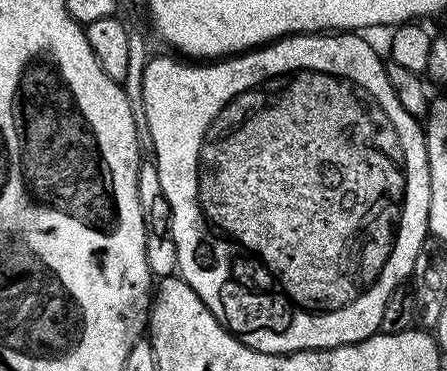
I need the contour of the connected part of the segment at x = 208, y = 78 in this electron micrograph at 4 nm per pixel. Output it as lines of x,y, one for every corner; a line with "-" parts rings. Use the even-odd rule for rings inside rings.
329,31
329,32
326,32
326,33
325,33
325,34
324,34
324,35
322,35
322,34
320,34
320,33
303,33
303,34
300,34
300,35
294,35
294,36
292,36
292,37
283,37
283,38
281,38
281,40
280,40
280,41
271,41
271,42
269,42
269,44
268,44
268,45
263,45
263,46
260,46
260,47
258,47
258,48
255,48
255,49
251,49
251,50
248,50
248,51
246,51
246,52
244,52
244,53
238,53
238,54
236,54
236,55
230,55
230,56
227,56
227,57
223,57
223,58
220,58
220,59
217,59
217,60
214,60
214,61
213,61
213,62
212,62
212,63
190,63
190,62
189,62
189,61
188,61
188,60
185,60
185,59
182,59
182,58
181,58
181,57
180,57
180,56
177,56
177,55
169,55
169,56
173,56
173,57
153,57
153,58
151,58
151,59
150,59
150,61
149,61
149,62
147,62
147,63
146,63
146,65
145,65
145,70
143,70
143,71
142,71
142,73
141,73
141,97
142,97
142,99
143,99
143,100
145,100
145,121
144,121
144,117
143,117
143,125
144,125
144,128
145,128
145,125
146,125
146,127
147,127
147,128
149,128
149,137
150,137
150,139
151,139
151,140
153,140
153,153
154,153
154,155
153,155
153,154
152,154
152,156
153,156
153,157
154,157
154,158
155,158
155,164
156,164
156,167
157,167
157,170
158,170
158,171
159,171
159,183
163,183
163,195
164,195
164,196
165,196
165,198
166,198
166,199
167,199
167,203
168,203
168,204
169,204
169,231
170,231
170,233
172,233
172,235
173,235
173,238
174,238
174,239
175,239
175,251
176,251
176,252
177,252
177,267
178,267
178,270
179,270
179,275
180,275
180,276
181,276
181,278
182,278
182,279
184,279
184,280
185,280
185,282
187,282
187,284
189,284
189,285
190,285
190,287
192,287
192,288
193,288
193,290
194,290
194,291
195,291
195,295
199,295
199,299
200,299
200,300
201,300
201,301
202,301
202,302
203,302
203,304
204,304
204,305
206,305
206,307
208,307
208,309
209,309
209,310
210,310
210,311
212,311
212,312
213,312
213,314
215,314
215,316
216,316
216,317
217,317
217,319
218,319
218,321
220,321
220,322
221,322
221,324
222,324
222,325
224,325
224,326
225,326
225,328
226,328
226,329
228,329
228,330
229,330
229,332
230,332
230,333
232,333
232,334
233,334
233,336
234,336
234,337
237,337
237,338
239,338
239,340
241,340
241,341
242,341
242,342
243,342
243,343
244,343
244,344
245,344
245,345
246,345
246,346
247,346
247,347
251,347
251,348
252,348
252,349
254,349
254,350
255,350
255,351
259,351
259,352
260,352
260,353
283,353
283,354
286,354
286,353
304,353
304,352
305,352
305,350
306,350
306,349
334,349
334,348
335,348
335,347
339,347
339,346
340,346
340,345
354,345
354,344
355,344
355,343
359,343
359,342
360,342
360,341
362,341
362,340
363,340
363,339
367,339
367,338
368,338
368,337
371,337
371,336
373,336
373,334
374,334
374,333
376,333
376,332
378,332
378,330
380,330
380,328
381,328
381,320
382,320
382,319
383,319
383,306
385,306
385,304
387,304
387,298
388,298
388,297
389,297
389,296
391,296
391,291
395,291
395,287
399,287
399,286
400,286
400,285
404,285
404,284
406,284
406,282
408,282
408,281
409,281
409,280
410,280
410,277
411,277
411,274
412,274
412,271
413,271
413,268
414,268
414,267
415,267
415,259
416,259
416,258
417,258
417,256
418,256
418,255
419,255
419,251
420,251
420,250
421,250
421,244
422,244
422,243
423,243
423,242
425,242
425,240
426,240
426,239
427,239
427,238
428,238
428,237
429,237
429,236
430,236
430,231
429,231
429,204
430,204
430,203
431,203
431,183
430,183
430,182
429,182
429,172
428,172
428,171
427,171
427,151
426,151
426,150
425,150
425,134
424,134
424,132
423,132
423,129
422,129
422,126
421,126
421,125
420,125
420,124
419,124
419,121
418,121
418,118
416,118
416,117
412,117
412,116
411,116
411,114
409,114
409,112
407,112
407,111
406,111
406,109
405,109
405,108
404,108
404,107
403,107
403,103
399,103
399,99
398,99
398,98
397,98
397,96
396,96
396,95
395,95
395,91
394,91
394,90
393,90
393,88
392,88
392,87
391,87
391,83
390,83
390,82
389,82
389,76
388,76
388,75
387,75
387,71
386,71
386,70
385,70
385,66
386,66
386,62
385,62
385,61
384,61
384,60
383,60
383,57
382,57
382,61
381,61
381,57
380,57
380,55
379,55
379,54
377,54
377,53
376,53
376,51
375,51
375,50
373,50
373,49
372,49
372,47
371,47
371,46
369,46
369,45
368,45
368,43
367,43
367,42
365,42
365,41
364,41
364,39
363,39
363,38
361,38
361,37
364,37
364,36
361,36
361,35
358,35
358,34
357,34
357,33
356,33
356,32
353,32
353,31

